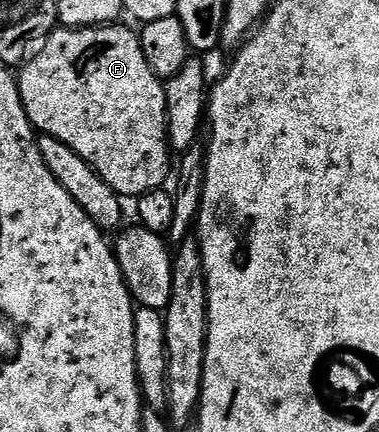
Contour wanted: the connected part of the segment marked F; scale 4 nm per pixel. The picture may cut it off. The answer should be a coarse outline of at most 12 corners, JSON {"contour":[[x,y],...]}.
{"contour":[[56,28],[36,130],[120,198],[164,188],[167,91],[136,30]]}

